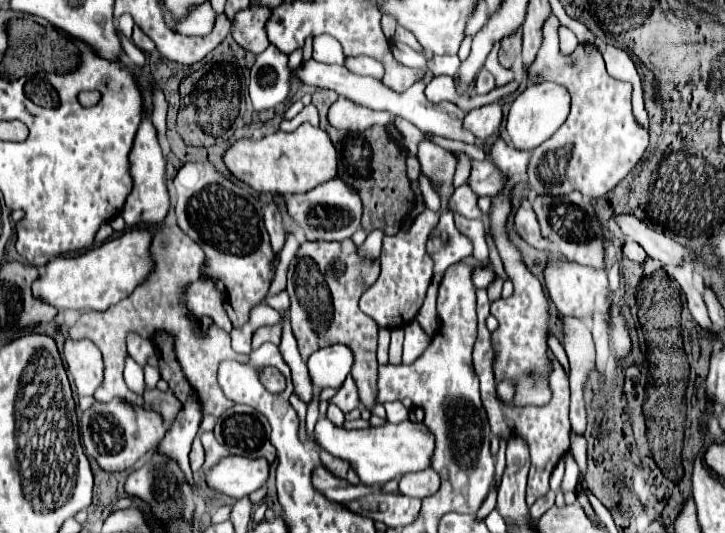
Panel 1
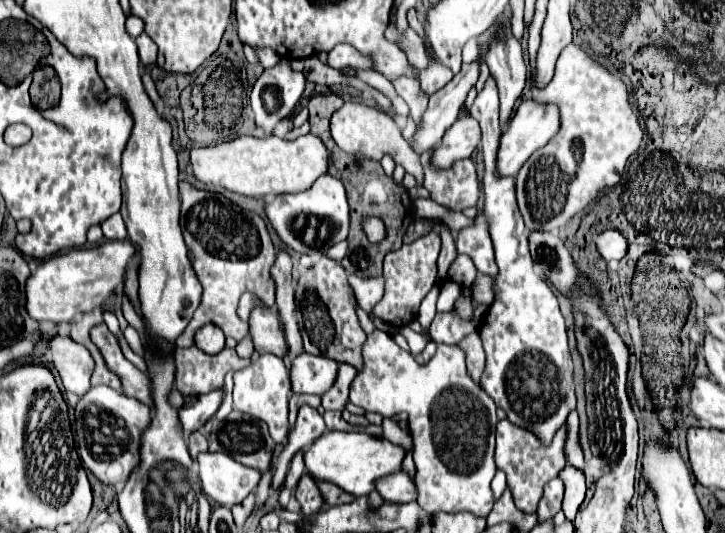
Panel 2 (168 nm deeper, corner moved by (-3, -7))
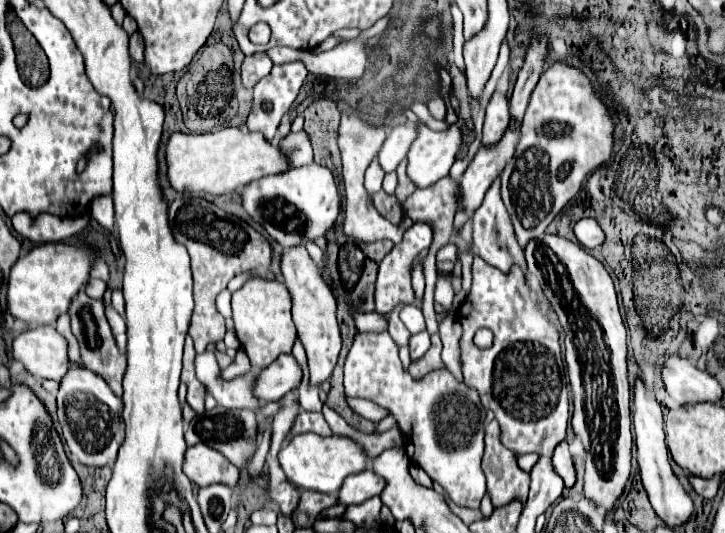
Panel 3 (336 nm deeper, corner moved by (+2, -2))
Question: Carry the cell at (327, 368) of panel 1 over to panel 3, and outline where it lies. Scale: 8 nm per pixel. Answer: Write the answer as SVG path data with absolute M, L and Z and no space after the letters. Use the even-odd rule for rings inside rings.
M281 354L273 364L261 370L255 384L255 396L265 402L285 398L293 388L299 388L303 380L303 368L293 354Z

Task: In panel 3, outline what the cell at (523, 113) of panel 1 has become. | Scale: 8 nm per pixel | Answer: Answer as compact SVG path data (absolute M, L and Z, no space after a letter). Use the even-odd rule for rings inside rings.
M515 120L509 122L503 138L495 144L481 146L475 154L473 162L469 164L467 172L461 178L461 204L465 210L473 212L481 206L485 192L495 182L495 178L501 176L505 170L505 164L513 158L515 146L519 142L519 128Z

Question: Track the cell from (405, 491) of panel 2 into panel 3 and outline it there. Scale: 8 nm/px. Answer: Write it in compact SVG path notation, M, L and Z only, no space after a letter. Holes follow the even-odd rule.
M365 470L359 474L353 474L345 478L345 484L339 490L339 502L341 504L361 504L373 496L379 496L385 488L385 480L377 476L373 470Z

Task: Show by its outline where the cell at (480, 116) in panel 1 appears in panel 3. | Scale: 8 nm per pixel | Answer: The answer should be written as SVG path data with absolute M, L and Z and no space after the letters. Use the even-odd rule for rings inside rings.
M451 124L447 130L435 132L427 126L419 128L419 136L409 150L407 174L417 188L435 184L447 176L463 146L463 130Z

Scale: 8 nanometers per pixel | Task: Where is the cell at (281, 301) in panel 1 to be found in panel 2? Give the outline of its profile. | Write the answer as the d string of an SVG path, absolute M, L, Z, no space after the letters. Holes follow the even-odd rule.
M244 293L238 301L238 317L242 321L248 321L250 311L256 307L265 307L265 305L254 293Z

